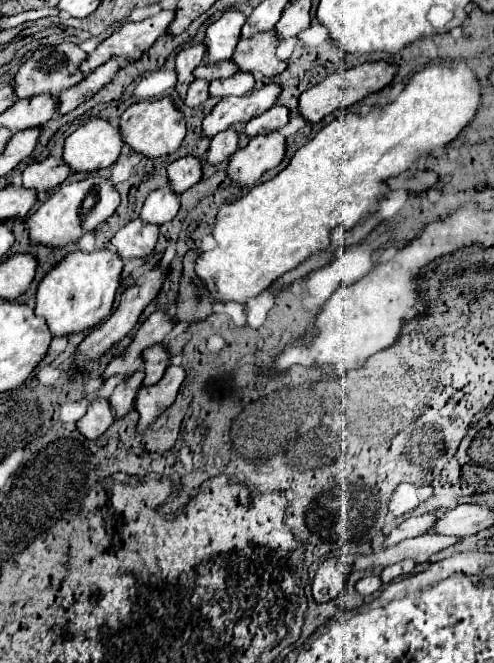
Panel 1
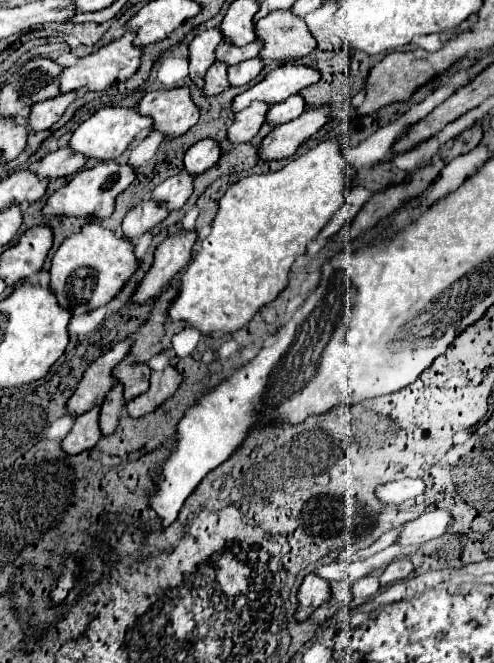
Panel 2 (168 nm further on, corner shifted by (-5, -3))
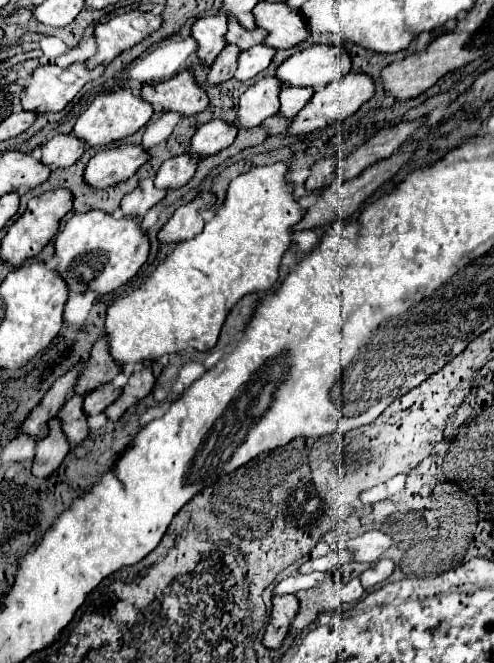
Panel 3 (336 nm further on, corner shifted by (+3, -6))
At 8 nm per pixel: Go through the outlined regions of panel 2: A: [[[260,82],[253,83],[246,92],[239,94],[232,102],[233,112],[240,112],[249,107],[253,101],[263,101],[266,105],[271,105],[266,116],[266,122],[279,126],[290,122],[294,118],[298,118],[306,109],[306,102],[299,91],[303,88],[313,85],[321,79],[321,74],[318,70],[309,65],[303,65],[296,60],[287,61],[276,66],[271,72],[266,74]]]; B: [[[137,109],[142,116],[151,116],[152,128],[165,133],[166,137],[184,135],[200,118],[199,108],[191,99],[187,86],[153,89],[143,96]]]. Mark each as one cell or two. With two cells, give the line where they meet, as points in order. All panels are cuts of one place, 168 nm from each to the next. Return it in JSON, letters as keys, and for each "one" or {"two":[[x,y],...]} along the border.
{"A":{"two":[[298,93],[295,92],[282,101],[271,105]]},"B":"one"}

